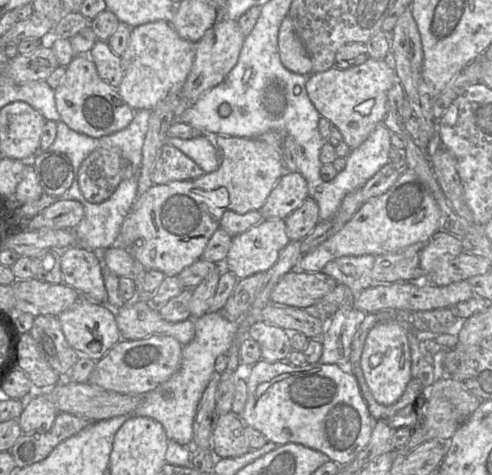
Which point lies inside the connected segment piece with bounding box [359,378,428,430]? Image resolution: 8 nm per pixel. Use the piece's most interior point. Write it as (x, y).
(403, 413)

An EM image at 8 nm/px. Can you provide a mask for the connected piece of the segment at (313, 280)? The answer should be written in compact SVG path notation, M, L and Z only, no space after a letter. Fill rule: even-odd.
M294 269L278 281L271 292L270 301L297 308L311 307L337 284L334 278L321 271L304 272Z

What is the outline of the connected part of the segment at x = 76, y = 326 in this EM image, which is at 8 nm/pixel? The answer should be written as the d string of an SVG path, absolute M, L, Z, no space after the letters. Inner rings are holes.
M84 298L80 299L70 308L62 312L58 319L63 334L69 345L79 355L87 355L94 361L99 361L105 354L121 340L120 331L116 322L116 311L106 304L100 304Z

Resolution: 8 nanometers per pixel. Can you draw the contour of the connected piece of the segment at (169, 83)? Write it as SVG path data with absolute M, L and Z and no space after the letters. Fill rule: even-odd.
M159 20L132 28L128 46L120 57L122 81L117 91L133 110L152 111L168 94L180 97L194 62L195 44L179 37L169 22Z

